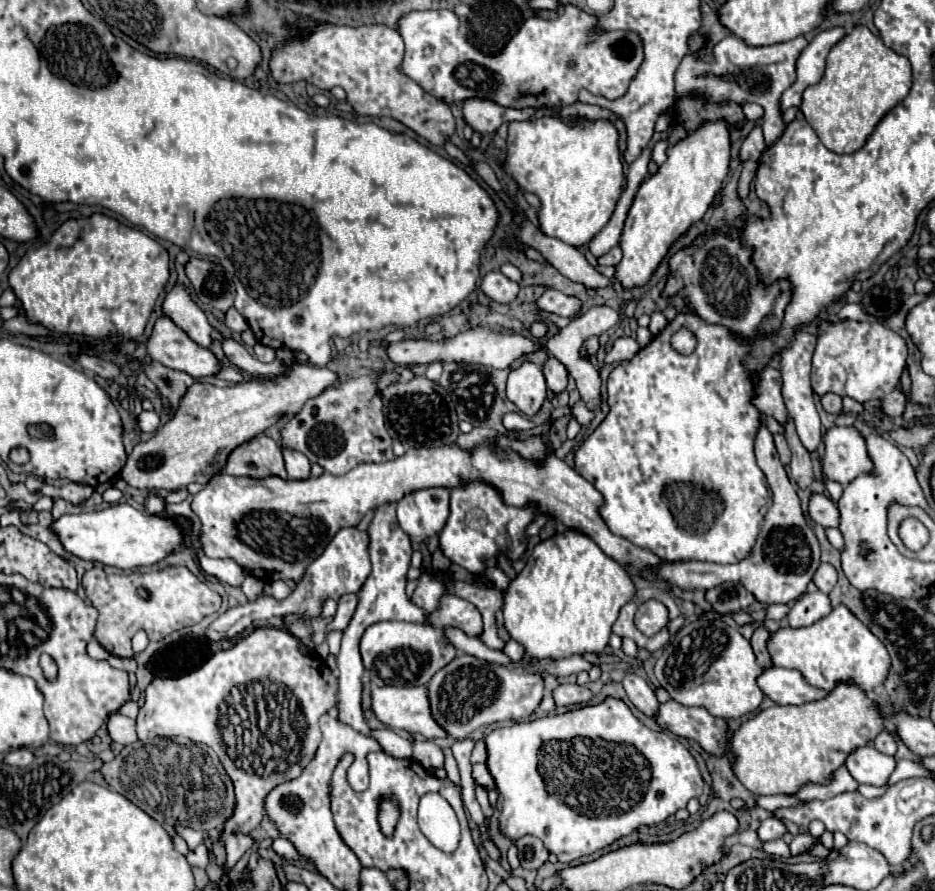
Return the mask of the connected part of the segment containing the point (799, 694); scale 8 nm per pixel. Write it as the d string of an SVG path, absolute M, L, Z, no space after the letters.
M774 667L766 669L762 677L758 677L758 685L766 697L770 697L778 705L802 705L808 701L818 701L828 695L824 689L812 687L802 673Z

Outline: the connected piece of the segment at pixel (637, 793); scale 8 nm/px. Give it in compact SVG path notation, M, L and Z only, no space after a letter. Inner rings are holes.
M606 699L600 705L574 709L564 715L548 715L536 721L502 727L488 733L484 741L488 749L488 771L502 793L502 811L498 819L500 831L508 839L524 835L538 837L562 863L570 863L572 859L608 847L640 825L654 825L668 819L678 809L686 807L692 797L700 797L704 787L698 763L690 751L676 737L642 725L626 703L618 699ZM576 737L590 741L602 739L606 743L574 743ZM612 743L616 743L616 747L628 745L632 751L610 751L614 749Z

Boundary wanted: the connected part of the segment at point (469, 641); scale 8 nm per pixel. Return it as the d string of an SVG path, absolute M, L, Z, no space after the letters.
M446 627L444 629L444 637L448 639L448 643L452 643L460 653L468 653L474 655L478 659L486 659L486 661L496 661L502 665L510 665L510 661L506 661L506 657L502 657L502 651L492 651L486 645L482 645L482 641L478 641L478 637L470 637L466 633L462 633L462 629L454 629L454 627Z

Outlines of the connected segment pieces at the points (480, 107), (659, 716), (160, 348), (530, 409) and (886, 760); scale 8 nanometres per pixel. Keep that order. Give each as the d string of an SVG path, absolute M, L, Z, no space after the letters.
M470 99L462 103L462 113L466 123L478 131L480 135L494 133L502 123L512 123L512 121L522 121L536 117L534 109L504 109L492 101L482 101L482 99Z
M674 699L660 703L654 721L674 735L684 735L700 743L700 747L712 755L724 753L726 721L710 715L702 707L684 707Z
M160 317L148 339L148 355L170 367L192 375L194 379L214 375L220 369L218 359L210 349L194 343L172 319Z
M524 361L518 369L510 371L506 397L528 417L536 415L546 399L546 381L542 369L530 361Z
M864 745L848 755L846 767L858 783L868 783L868 785L880 787L892 775L896 761L894 761L894 757L878 753L872 745Z

